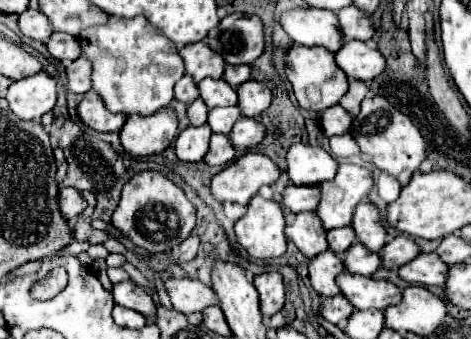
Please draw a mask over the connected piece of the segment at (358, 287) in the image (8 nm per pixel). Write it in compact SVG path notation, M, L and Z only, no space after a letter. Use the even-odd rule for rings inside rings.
M343 271L337 277L337 285L341 289L341 295L347 297L347 301L355 309L385 309L389 305L395 305L401 301L401 289L395 287L389 281L377 281L363 275L351 275Z

